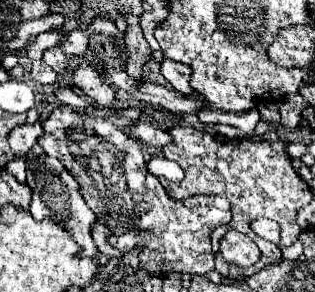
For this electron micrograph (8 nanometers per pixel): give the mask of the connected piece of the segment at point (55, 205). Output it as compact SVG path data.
M33 151L27 153L27 185L31 189L31 215L39 219L39 215L53 215L57 223L61 223L71 237L83 247L79 257L97 257L97 247L91 239L91 227L95 223L95 213L87 207L83 195L79 195L79 183L71 179L71 173L65 171L63 163L59 159L49 157L45 153L35 155Z

